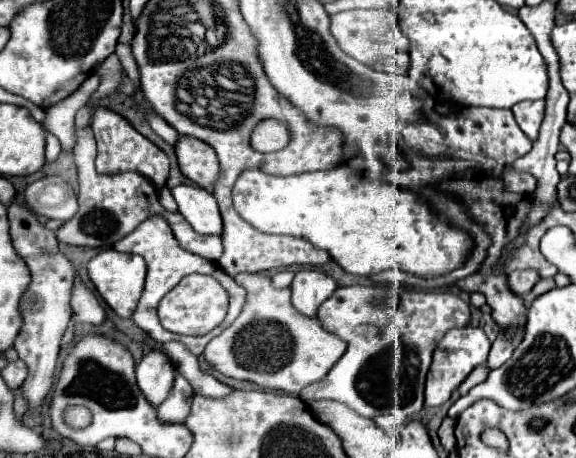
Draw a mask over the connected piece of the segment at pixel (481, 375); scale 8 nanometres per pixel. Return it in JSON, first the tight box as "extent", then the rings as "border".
{"extent":[457,365,489,395],"border":[[[479,365],[467,379],[465,379],[465,383],[457,389],[459,391],[459,395],[463,395],[463,393],[469,393],[469,389],[473,389],[475,385],[479,385],[481,381],[485,381],[487,379],[487,373],[489,373],[489,369],[485,367],[485,365]]]}

